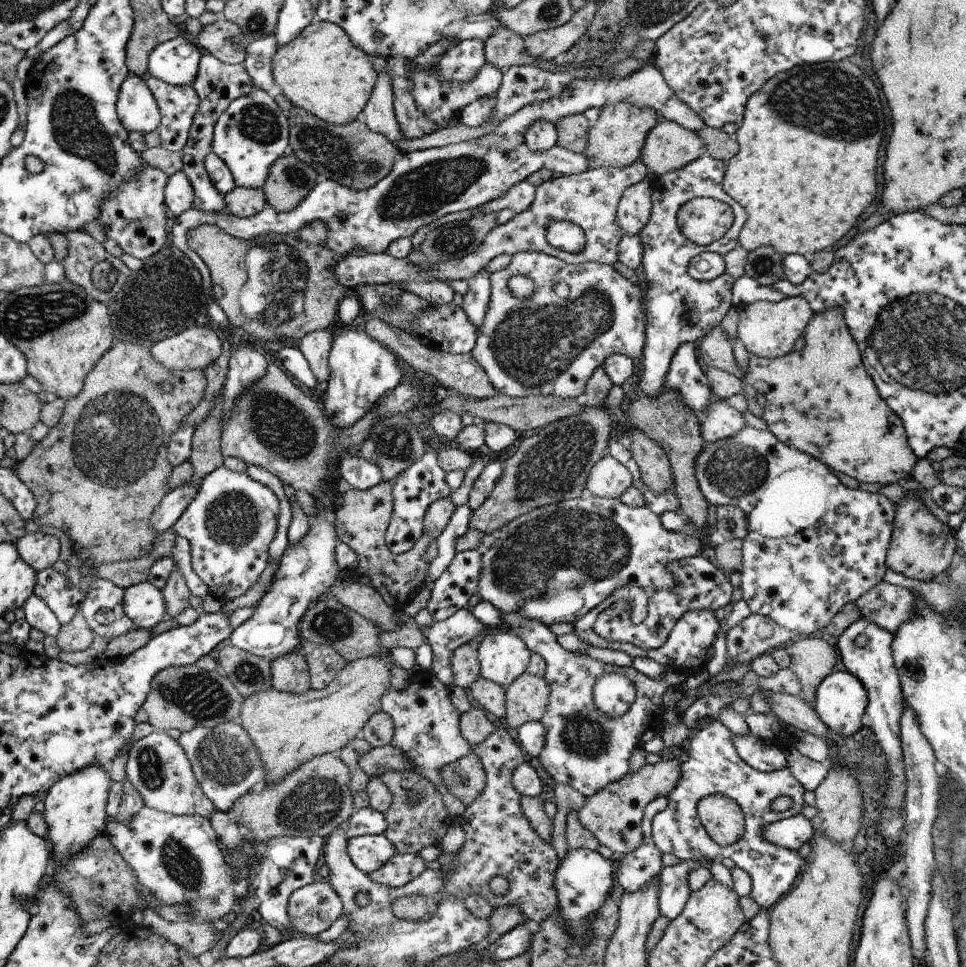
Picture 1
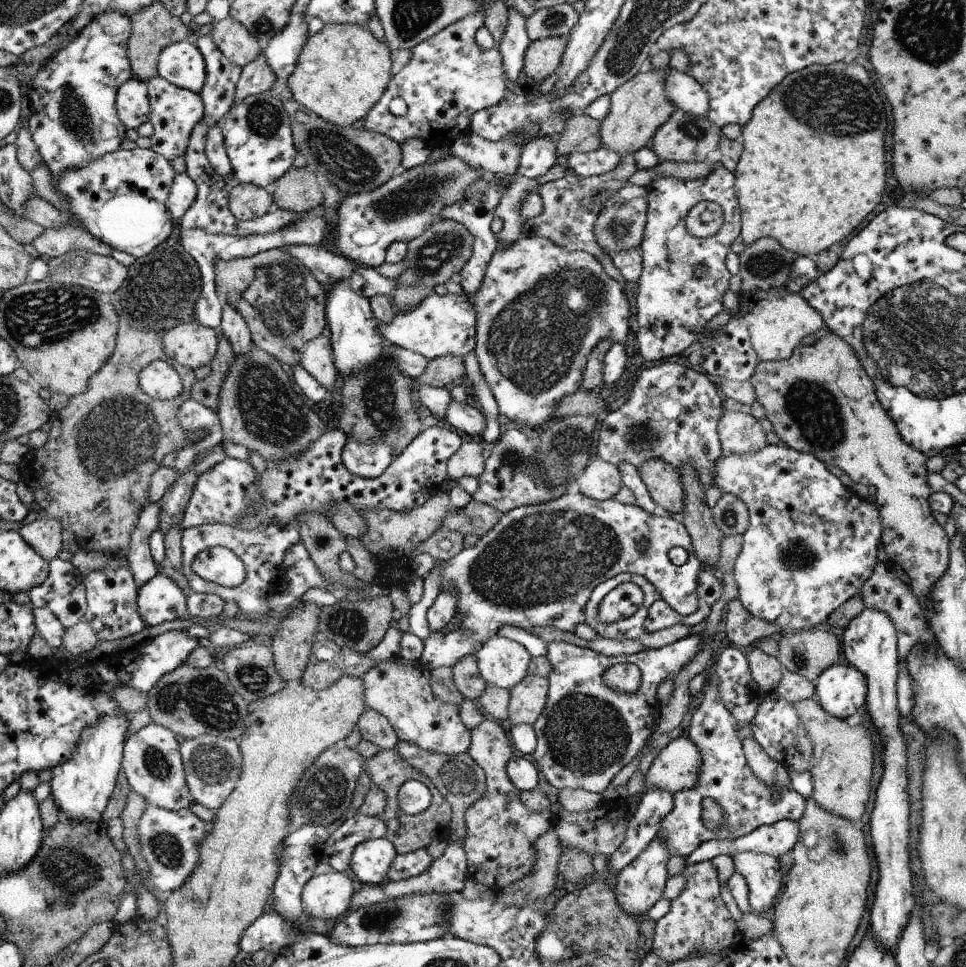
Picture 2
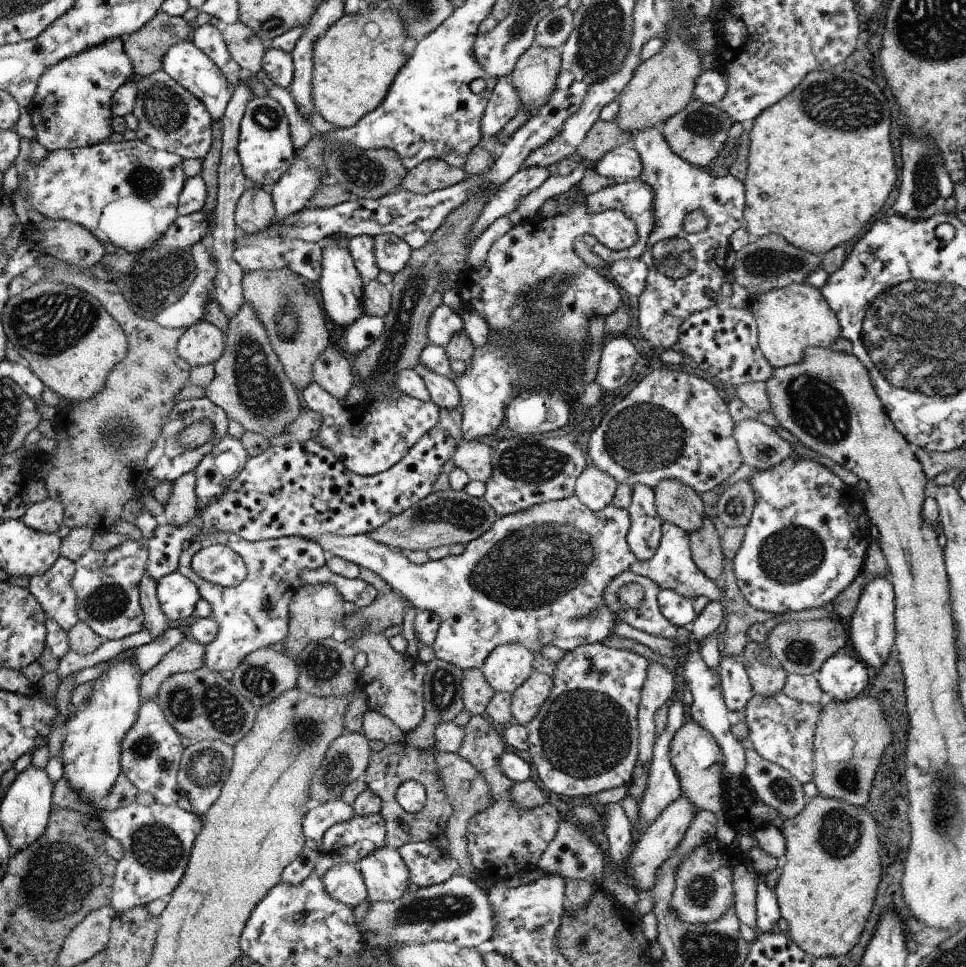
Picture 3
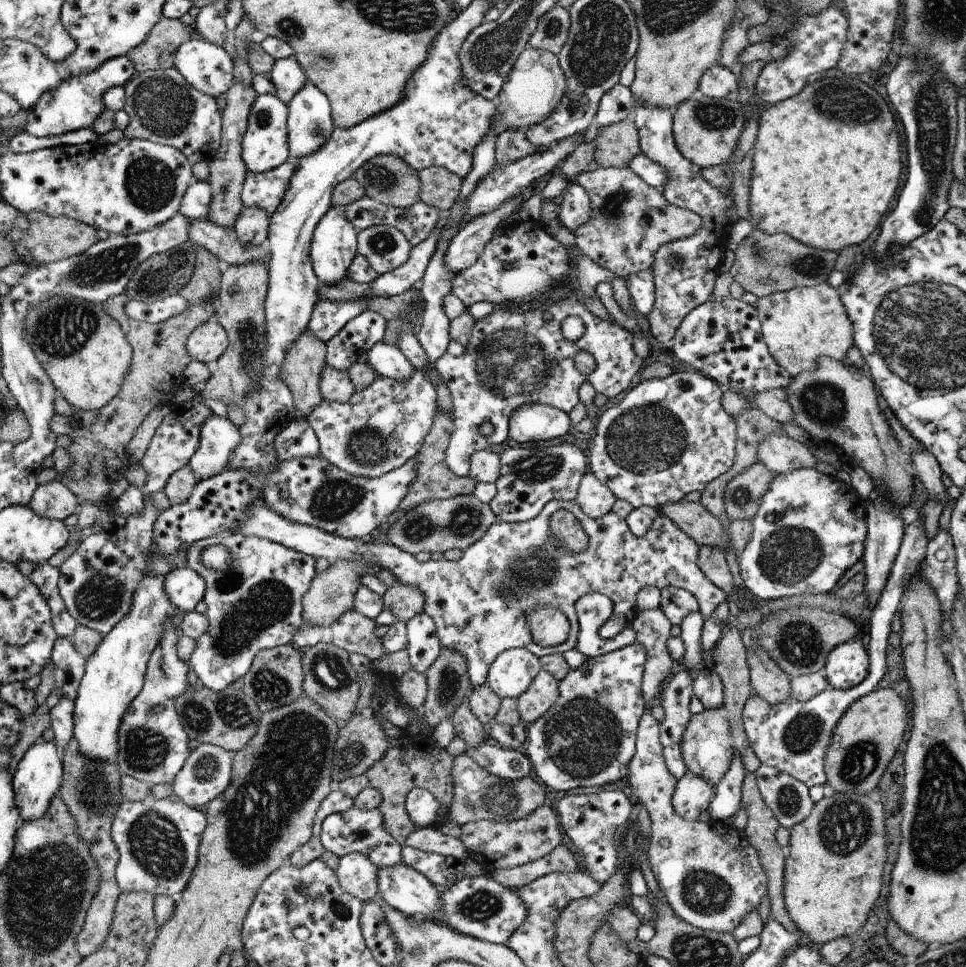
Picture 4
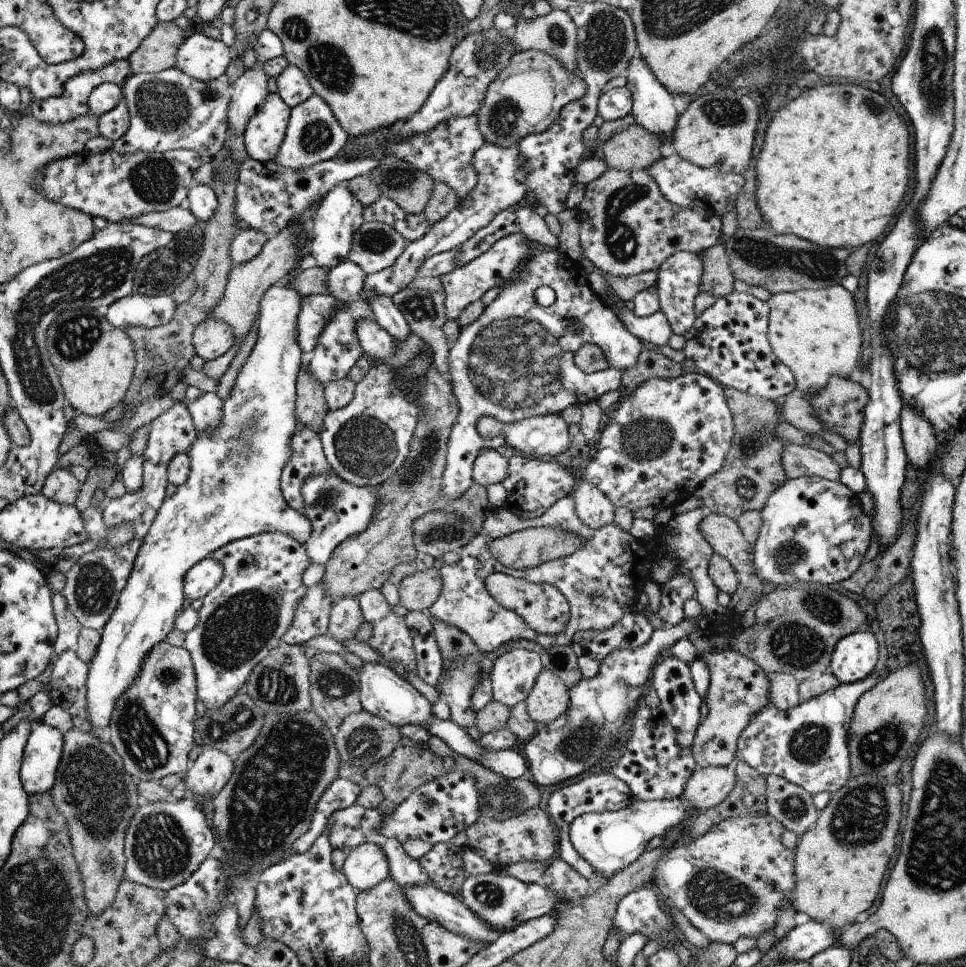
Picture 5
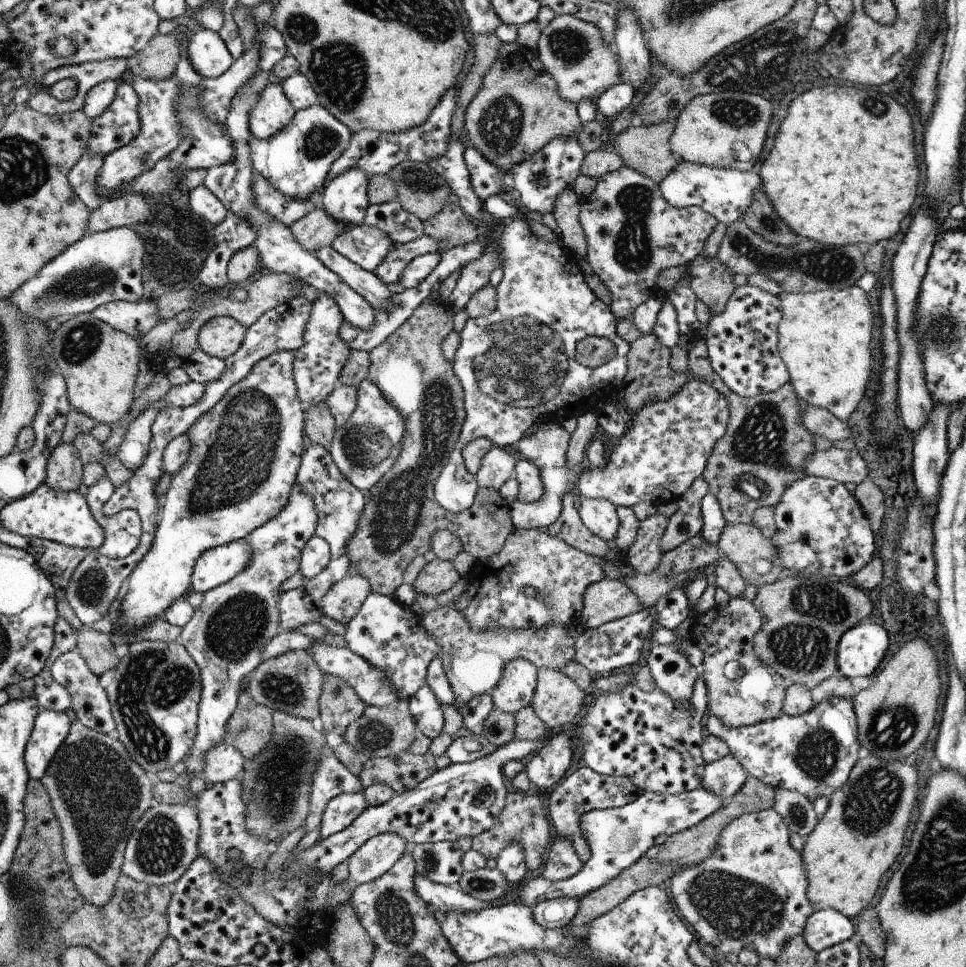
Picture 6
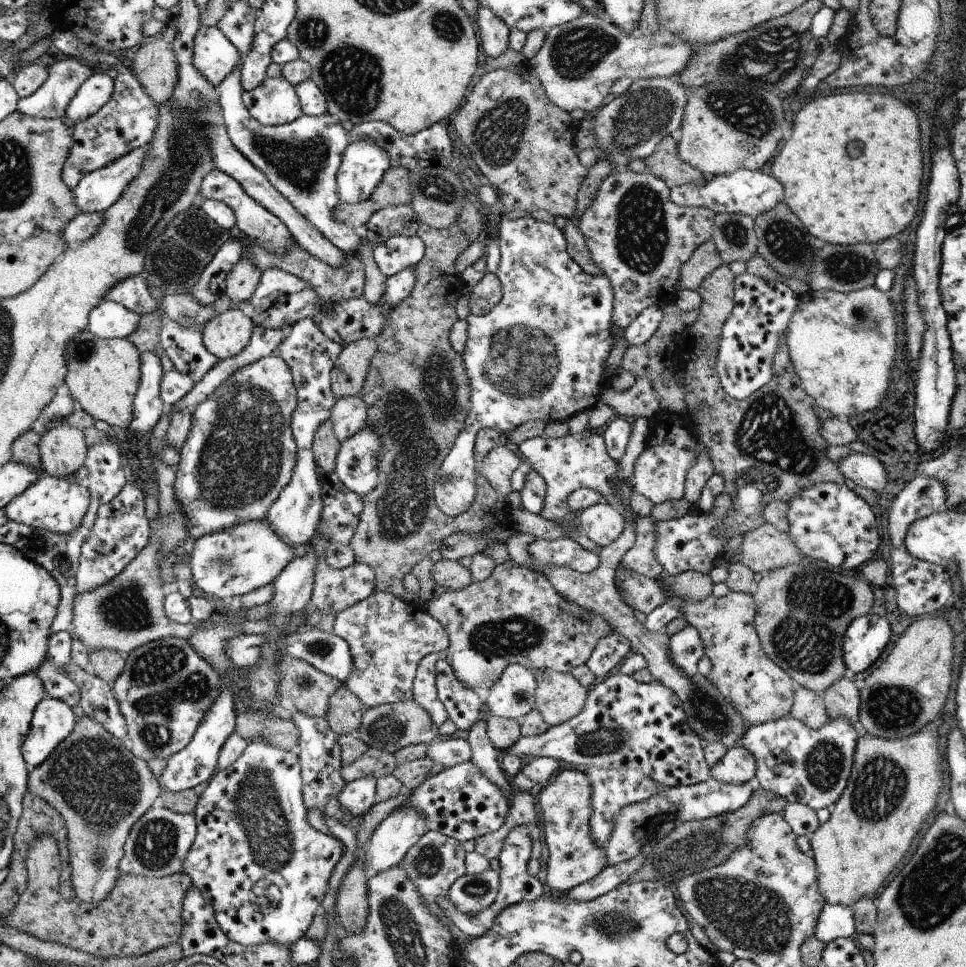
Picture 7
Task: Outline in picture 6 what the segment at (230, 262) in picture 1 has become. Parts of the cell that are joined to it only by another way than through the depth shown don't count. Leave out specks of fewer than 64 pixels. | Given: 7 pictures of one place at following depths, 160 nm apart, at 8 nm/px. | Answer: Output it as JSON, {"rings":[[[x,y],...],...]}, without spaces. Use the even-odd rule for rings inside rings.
{"rings":[[[325,402],[308,407],[307,426],[304,427],[304,432],[310,444],[321,444],[328,448],[332,444],[336,430],[335,417]]]}

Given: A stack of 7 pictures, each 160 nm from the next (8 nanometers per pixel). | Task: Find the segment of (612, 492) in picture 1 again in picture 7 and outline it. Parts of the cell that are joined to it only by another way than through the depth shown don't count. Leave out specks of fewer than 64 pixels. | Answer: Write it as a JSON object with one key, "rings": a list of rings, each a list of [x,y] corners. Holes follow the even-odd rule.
{"rings":[[[602,500],[579,512],[575,520],[579,530],[600,548],[614,542],[625,527],[620,509]]]}

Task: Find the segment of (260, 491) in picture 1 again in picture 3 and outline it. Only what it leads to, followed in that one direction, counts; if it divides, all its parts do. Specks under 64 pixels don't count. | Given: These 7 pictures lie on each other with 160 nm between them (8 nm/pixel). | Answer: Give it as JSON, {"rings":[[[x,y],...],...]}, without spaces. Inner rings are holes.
{"rings":[[[226,434],[192,472],[196,475],[198,510],[217,502],[250,459],[242,442]],[[223,544],[205,547],[196,552],[191,568],[199,578],[224,587],[238,586],[247,574],[244,560]]]}

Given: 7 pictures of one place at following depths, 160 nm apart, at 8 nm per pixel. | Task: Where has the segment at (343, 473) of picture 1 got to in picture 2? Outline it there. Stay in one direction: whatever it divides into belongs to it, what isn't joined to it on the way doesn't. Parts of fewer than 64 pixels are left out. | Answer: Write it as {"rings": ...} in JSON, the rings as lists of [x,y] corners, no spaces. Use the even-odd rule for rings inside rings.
{"rings":[[[348,437],[341,451],[343,464],[350,472],[363,478],[377,478],[386,471],[394,460],[392,446],[388,444],[372,444],[372,442],[358,442]]]}

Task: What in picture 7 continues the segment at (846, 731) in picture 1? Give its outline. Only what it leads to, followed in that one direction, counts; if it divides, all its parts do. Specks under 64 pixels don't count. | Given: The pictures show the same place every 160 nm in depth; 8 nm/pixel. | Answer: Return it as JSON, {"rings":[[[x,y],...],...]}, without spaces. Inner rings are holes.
{"rings":[[[870,613],[854,619],[844,633],[843,659],[849,675],[868,670],[882,654],[892,636],[892,628],[884,618]]]}

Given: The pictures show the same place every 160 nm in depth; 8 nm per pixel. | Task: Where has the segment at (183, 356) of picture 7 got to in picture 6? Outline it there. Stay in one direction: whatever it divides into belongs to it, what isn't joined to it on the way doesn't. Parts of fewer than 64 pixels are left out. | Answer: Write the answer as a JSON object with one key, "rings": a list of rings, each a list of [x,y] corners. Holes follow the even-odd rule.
{"rings":[[[199,348],[187,359],[184,359],[182,368],[187,372],[192,381],[207,385],[217,381],[223,375],[225,359],[210,356]]]}

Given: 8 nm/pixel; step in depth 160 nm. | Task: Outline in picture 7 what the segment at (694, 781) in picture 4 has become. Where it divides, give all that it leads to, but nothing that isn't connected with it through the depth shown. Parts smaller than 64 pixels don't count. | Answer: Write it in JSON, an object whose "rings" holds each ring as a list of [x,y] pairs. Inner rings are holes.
{"rings":[[[736,745],[711,767],[711,776],[729,785],[741,785],[755,780],[756,761],[750,751]]]}

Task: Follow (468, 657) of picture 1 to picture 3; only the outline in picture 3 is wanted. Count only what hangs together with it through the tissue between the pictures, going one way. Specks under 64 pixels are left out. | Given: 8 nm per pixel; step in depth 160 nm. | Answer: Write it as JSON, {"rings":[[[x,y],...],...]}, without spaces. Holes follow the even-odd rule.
{"rings":[[[480,668],[464,671],[462,680],[463,706],[472,715],[483,715],[495,691],[488,684]]]}

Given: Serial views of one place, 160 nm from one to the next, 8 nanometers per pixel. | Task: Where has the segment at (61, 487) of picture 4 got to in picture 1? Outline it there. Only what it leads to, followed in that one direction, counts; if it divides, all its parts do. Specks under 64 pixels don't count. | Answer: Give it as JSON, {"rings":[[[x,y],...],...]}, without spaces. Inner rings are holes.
{"rings":[[[35,532],[24,534],[16,545],[20,556],[39,574],[42,570],[47,570],[56,564],[61,549],[60,543],[56,536]]]}

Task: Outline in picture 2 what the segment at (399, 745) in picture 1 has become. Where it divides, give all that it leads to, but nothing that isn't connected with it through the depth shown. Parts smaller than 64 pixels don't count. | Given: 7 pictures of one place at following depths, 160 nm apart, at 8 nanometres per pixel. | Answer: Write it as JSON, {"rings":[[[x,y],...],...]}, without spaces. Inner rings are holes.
{"rings":[[[397,658],[375,662],[362,676],[367,708],[389,718],[399,741],[416,744],[427,752],[446,755],[467,753],[471,736],[460,719],[459,706],[442,702],[432,694],[430,672],[426,666],[404,664],[397,662]]]}

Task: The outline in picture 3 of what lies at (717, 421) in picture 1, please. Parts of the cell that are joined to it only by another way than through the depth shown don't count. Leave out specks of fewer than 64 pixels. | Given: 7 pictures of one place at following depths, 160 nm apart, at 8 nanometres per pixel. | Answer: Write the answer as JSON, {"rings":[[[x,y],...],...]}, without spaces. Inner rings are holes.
{"rings":[[[744,420],[734,424],[734,440],[742,464],[766,470],[795,456],[792,444],[762,422]]]}

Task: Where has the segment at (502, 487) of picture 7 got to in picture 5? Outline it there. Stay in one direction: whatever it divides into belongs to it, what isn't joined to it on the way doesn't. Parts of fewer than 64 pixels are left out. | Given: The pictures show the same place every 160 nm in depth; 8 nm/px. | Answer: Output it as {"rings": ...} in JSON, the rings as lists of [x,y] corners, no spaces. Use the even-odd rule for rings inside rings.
{"rings":[[[485,449],[474,461],[472,478],[474,483],[487,487],[496,483],[501,483],[508,474],[509,460],[503,456],[502,450]]]}

